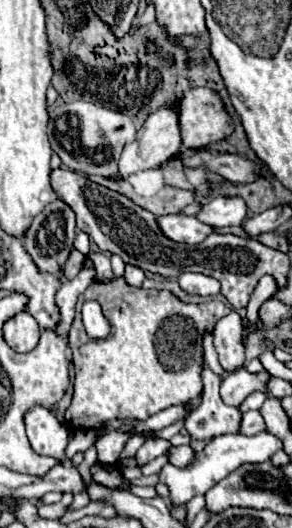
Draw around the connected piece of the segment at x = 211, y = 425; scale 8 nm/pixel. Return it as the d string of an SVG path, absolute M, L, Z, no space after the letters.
M203 364L201 372L205 390L203 390L203 400L197 410L193 410L187 420L185 428L191 434L193 440L209 440L221 434L235 434L239 432L239 422L241 422L241 412L239 408L227 406L221 396L219 396L219 376Z

